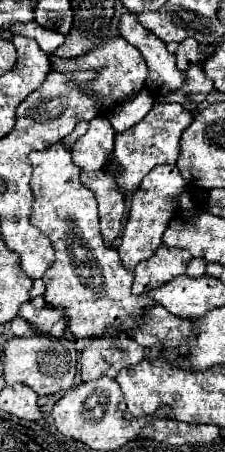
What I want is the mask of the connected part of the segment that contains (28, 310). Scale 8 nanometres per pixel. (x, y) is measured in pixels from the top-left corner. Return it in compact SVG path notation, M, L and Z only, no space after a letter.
M27 302L19 308L17 316L27 320L39 334L45 334L45 332L51 330L51 326L55 322L59 322L63 318L63 310L51 310L49 306L43 306L43 308L35 310L35 306L31 302Z

